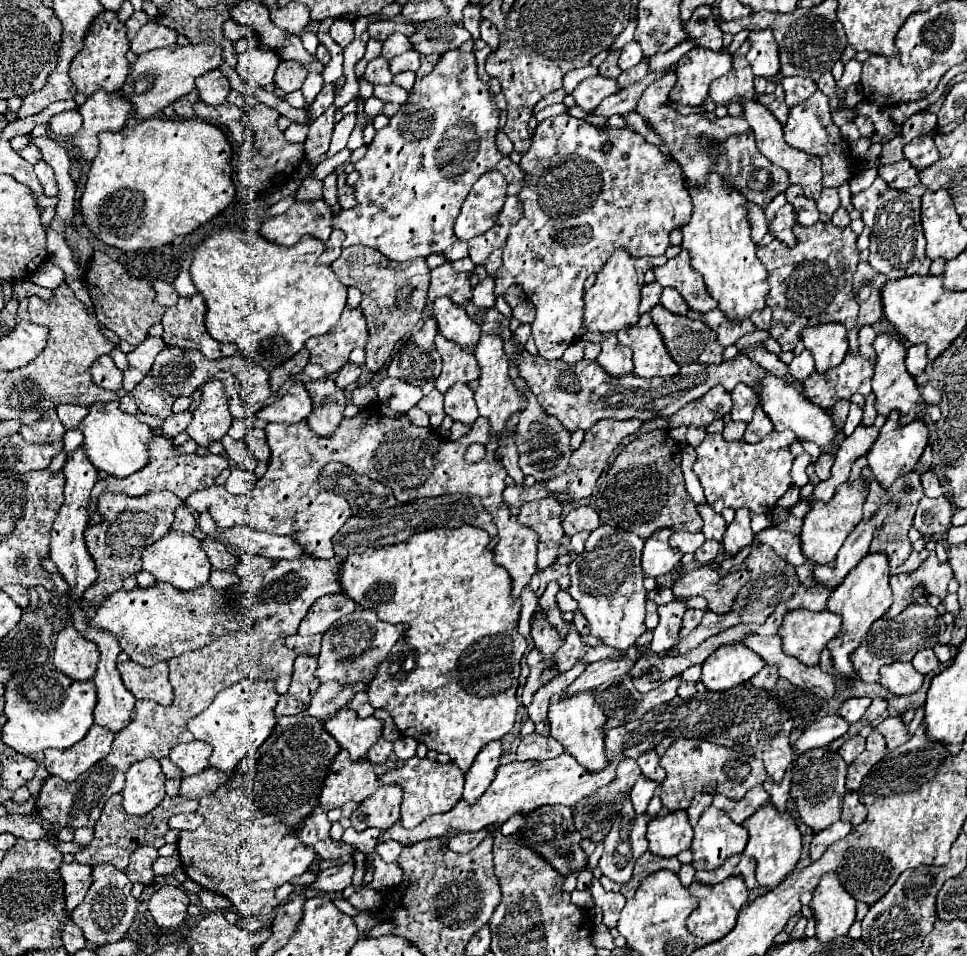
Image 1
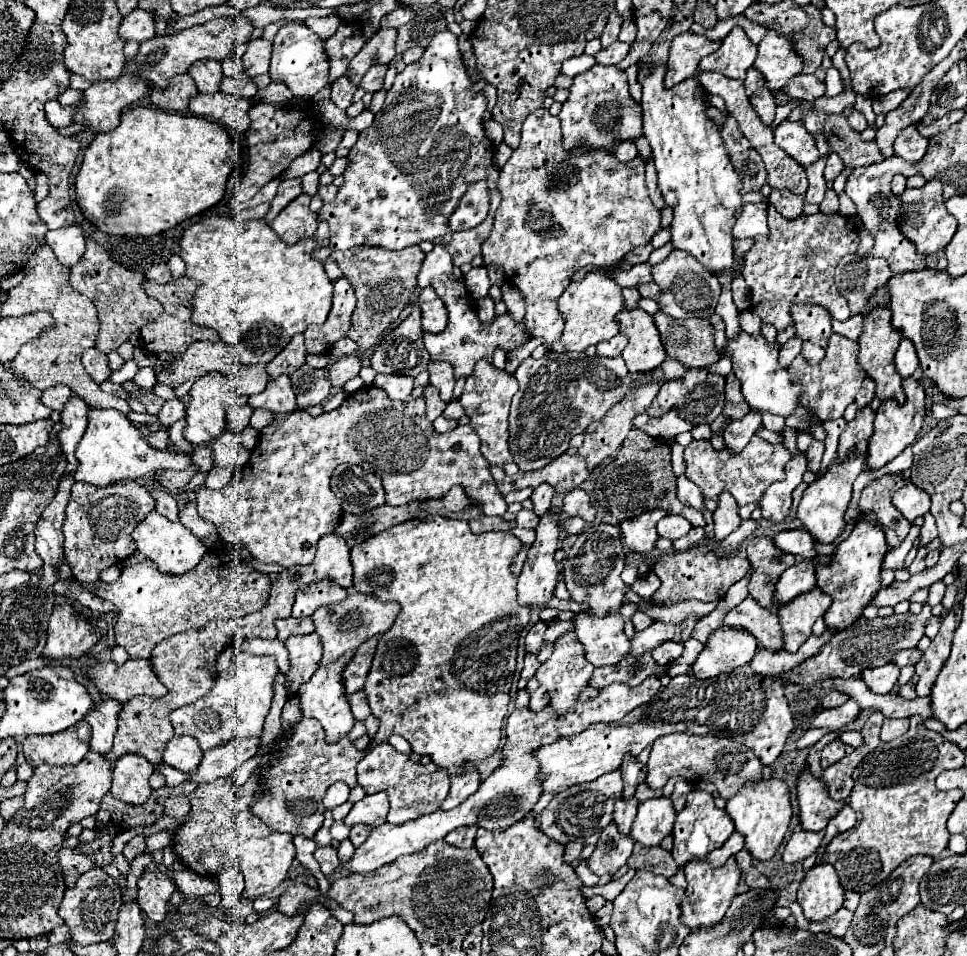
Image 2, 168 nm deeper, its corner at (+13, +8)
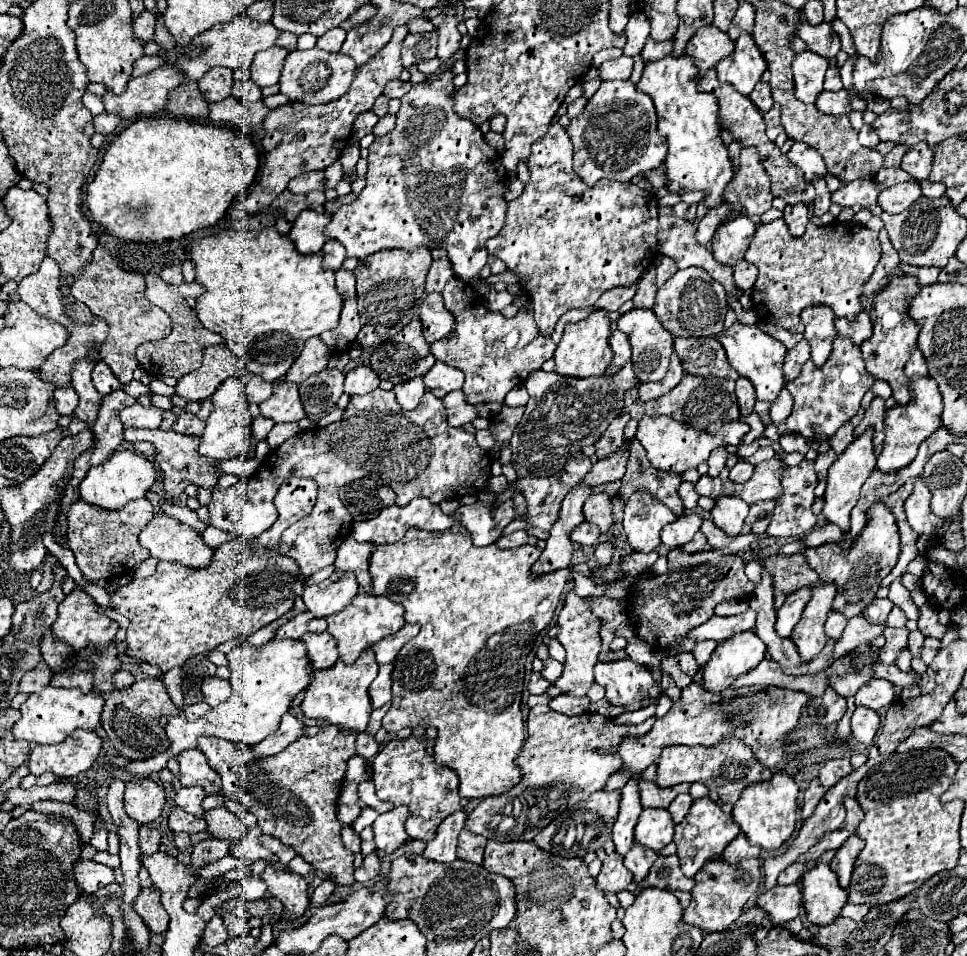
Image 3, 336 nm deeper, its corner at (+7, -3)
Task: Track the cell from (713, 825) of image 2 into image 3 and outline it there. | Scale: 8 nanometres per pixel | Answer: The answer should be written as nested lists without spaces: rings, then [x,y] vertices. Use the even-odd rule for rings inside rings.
[[[708,796],[694,800],[684,822],[680,822],[674,832],[674,844],[678,846],[678,858],[684,874],[688,874],[688,878],[694,878],[706,862],[722,856],[724,848],[736,838],[736,834],[740,834],[740,826],[730,814],[724,814],[716,802],[712,802]]]

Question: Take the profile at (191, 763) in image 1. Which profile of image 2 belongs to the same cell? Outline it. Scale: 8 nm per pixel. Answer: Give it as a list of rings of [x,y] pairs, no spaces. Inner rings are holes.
[[[174,735],[164,749],[164,757],[162,761],[166,765],[172,765],[184,773],[190,773],[198,767],[202,759],[202,749],[198,747],[198,741],[194,737],[188,735]]]

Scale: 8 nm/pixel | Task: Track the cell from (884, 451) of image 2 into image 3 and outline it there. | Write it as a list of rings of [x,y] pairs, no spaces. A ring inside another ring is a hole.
[[[912,376],[910,378],[912,400],[906,406],[894,406],[894,408],[886,410],[886,420],[884,420],[886,440],[884,440],[884,450],[878,456],[878,470],[894,472],[894,470],[906,468],[916,458],[920,442],[924,442],[930,434],[934,434],[942,426],[942,422],[940,422],[942,394],[936,386],[936,382],[932,382],[932,380],[934,378],[930,378],[930,376]]]

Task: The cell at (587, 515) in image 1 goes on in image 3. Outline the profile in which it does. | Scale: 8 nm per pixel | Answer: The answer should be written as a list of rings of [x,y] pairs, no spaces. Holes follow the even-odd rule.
[[[606,492],[592,494],[592,498],[584,504],[584,516],[588,522],[606,532],[612,526],[612,496]]]

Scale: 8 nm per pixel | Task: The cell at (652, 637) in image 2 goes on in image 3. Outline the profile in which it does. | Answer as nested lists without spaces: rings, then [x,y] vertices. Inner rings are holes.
[[[746,610],[746,612],[732,616],[732,618],[712,616],[706,624],[692,630],[692,634],[688,634],[688,638],[684,638],[684,642],[680,642],[680,646],[676,646],[676,650],[678,652],[690,652],[692,646],[700,640],[724,642],[724,638],[730,638],[738,632],[754,630],[754,626],[756,626],[756,612],[754,610]]]

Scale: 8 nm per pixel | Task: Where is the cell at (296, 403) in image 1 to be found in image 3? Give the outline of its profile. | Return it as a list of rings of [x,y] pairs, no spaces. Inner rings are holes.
[[[276,380],[274,392],[268,400],[260,404],[262,416],[274,420],[274,422],[298,422],[306,418],[304,406],[298,396],[298,384],[288,380]]]

